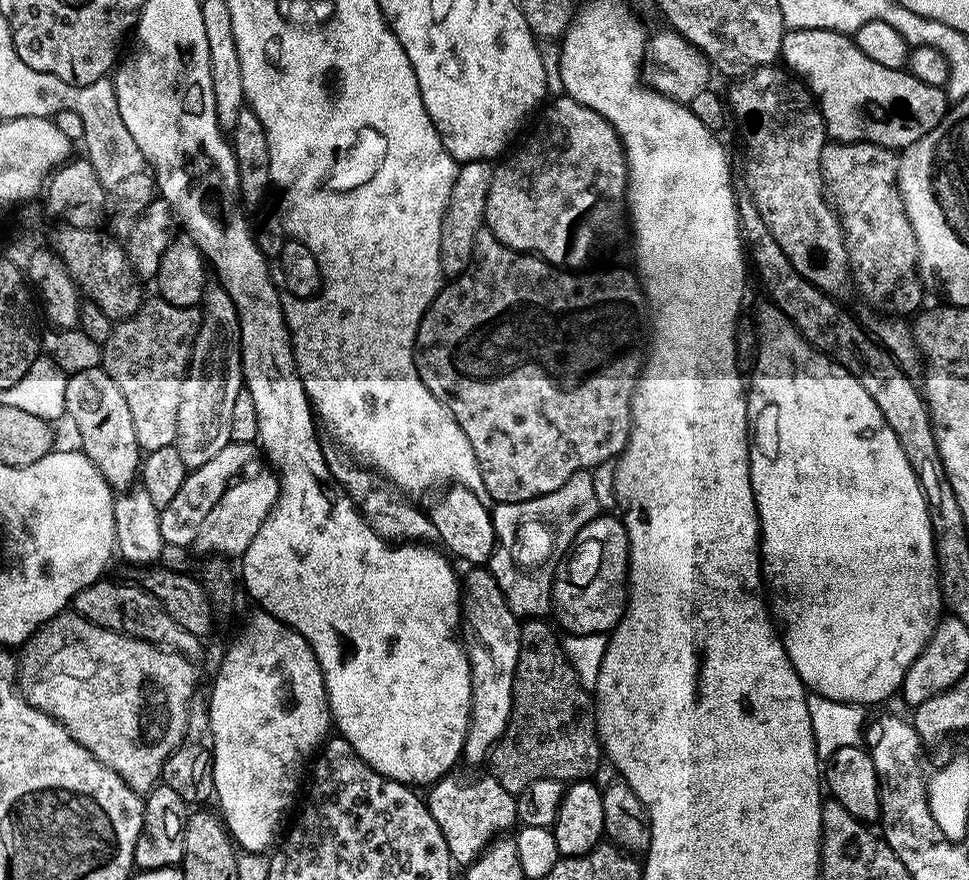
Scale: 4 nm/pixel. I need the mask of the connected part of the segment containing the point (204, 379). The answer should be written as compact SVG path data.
M212 286L204 293L200 330L192 347L192 361L188 364L188 374L182 384L182 402L178 406L175 446L188 469L205 465L232 442L230 417L243 387L238 310L227 289Z

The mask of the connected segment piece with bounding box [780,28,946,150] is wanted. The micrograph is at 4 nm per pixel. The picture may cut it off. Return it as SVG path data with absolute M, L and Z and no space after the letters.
M794 28L785 31L780 54L783 63L789 64L787 67L812 93L824 115L827 135L833 141L880 144L884 148L903 150L934 130L944 117L944 88L926 86L926 82L914 78L907 70L878 66L878 62L858 50L851 35L830 28Z

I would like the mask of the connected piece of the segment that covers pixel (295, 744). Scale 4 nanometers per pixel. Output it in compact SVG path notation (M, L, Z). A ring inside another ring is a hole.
M263 610L257 611L257 613L257 616L249 618L248 625L241 630L236 644L230 645L225 650L224 657L220 660L220 669L216 672L216 681L212 684L212 693L207 693L206 696L210 714L210 730L214 730L214 786L216 787L214 800L215 803L220 803L219 811L222 813L222 823L227 829L229 837L234 841L235 847L248 854L264 854L273 847L274 841L277 839L276 831L279 830L280 823L284 820L284 811L295 802L296 787L299 786L303 776L305 779L310 757L330 736L328 733L328 728L330 732L328 695L324 685L324 675L318 666L318 658L314 654L314 650L308 645L306 638L302 638L302 634L298 634L278 618L274 618Z

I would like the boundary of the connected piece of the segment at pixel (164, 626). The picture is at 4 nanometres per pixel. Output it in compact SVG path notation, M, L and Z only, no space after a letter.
M101 578L77 594L71 607L75 615L86 618L91 624L102 626L106 630L123 632L125 636L135 636L138 640L148 640L189 658L196 658L200 652L201 637L190 634L190 630L182 630L182 626L178 626L178 622L170 618L163 602L143 586L127 588L124 584L111 584L108 578Z

